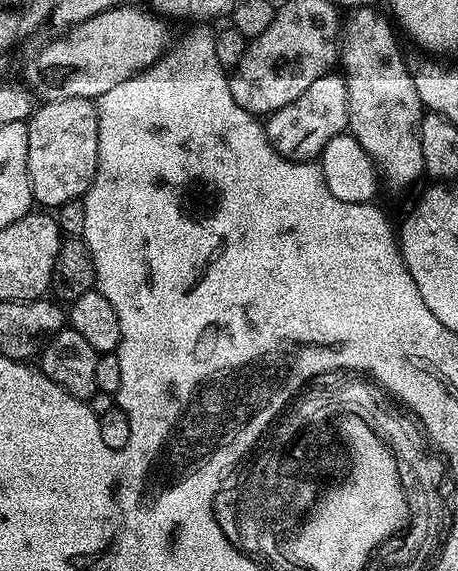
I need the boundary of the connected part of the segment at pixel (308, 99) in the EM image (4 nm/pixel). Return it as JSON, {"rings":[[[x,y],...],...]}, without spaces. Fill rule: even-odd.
{"rings":[[[331,73],[312,81],[296,101],[274,111],[265,120],[266,136],[273,145],[274,151],[286,159],[295,161],[314,161],[332,141],[332,137],[347,130],[348,95],[346,80],[341,74]]]}

